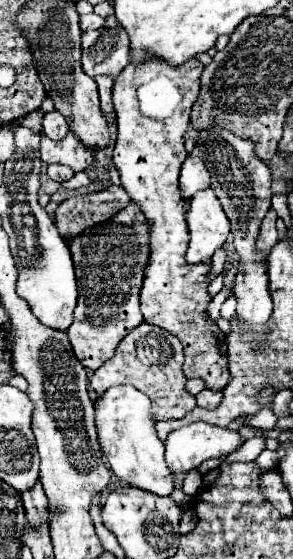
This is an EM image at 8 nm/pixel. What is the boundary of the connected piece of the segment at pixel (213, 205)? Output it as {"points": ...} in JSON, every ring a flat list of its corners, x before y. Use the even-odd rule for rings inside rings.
{"points":[[212,189,194,195,186,211,186,223,190,229,190,247,186,251,188,265,210,261,230,233,230,223]]}

